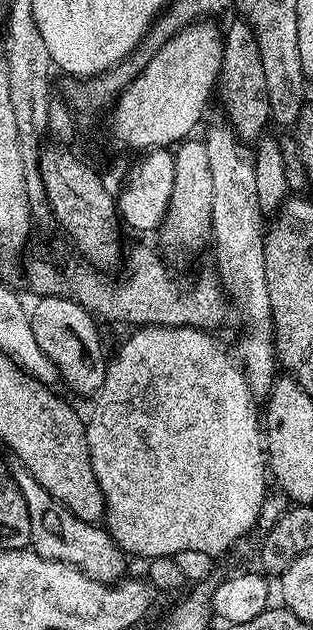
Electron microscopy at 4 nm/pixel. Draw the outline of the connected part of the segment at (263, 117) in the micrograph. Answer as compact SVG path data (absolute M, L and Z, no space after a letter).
M238 22L229 24L223 31L223 64L219 70L217 97L219 93L219 99L223 102L223 111L228 115L226 118L235 119L231 121L239 138L244 141L255 141L264 134L263 126L271 119L269 93L265 89L265 68L261 66L261 49L257 49L257 37L247 22Z

